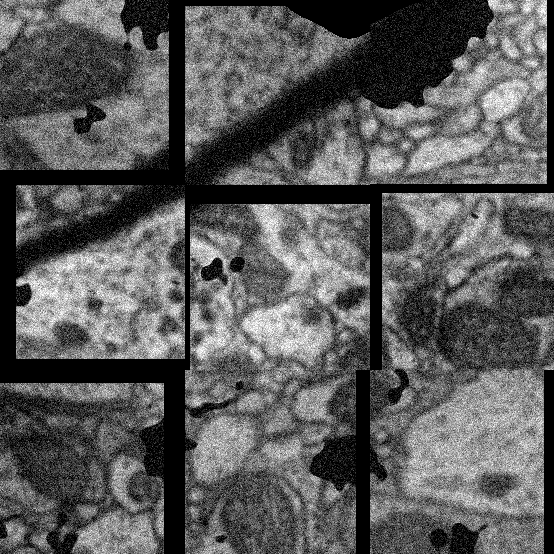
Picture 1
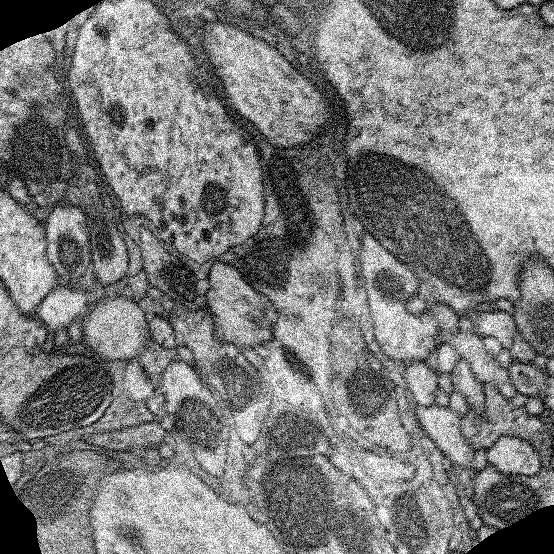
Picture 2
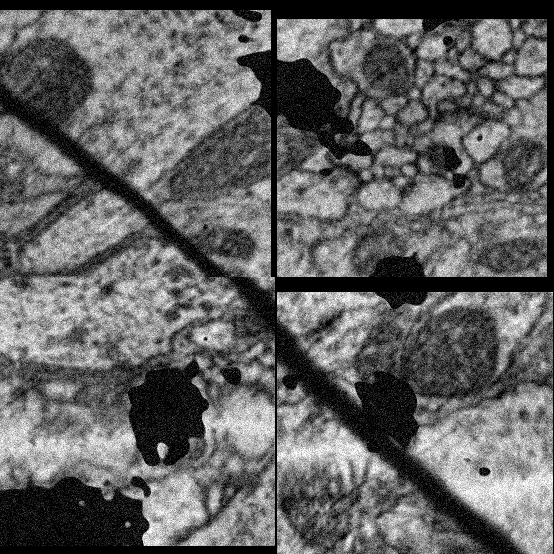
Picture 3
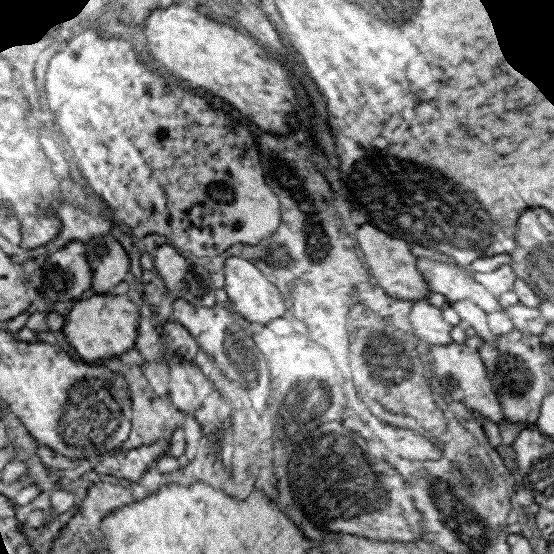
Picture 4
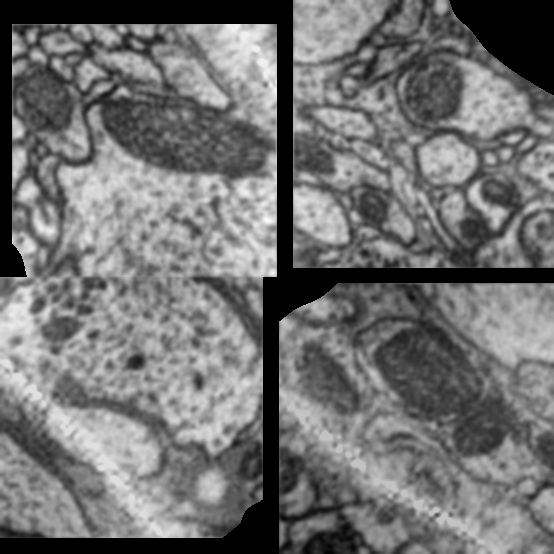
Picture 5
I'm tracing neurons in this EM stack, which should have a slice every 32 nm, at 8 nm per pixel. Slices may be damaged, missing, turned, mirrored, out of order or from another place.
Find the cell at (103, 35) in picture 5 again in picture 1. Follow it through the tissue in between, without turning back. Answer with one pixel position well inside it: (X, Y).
(414, 112)

